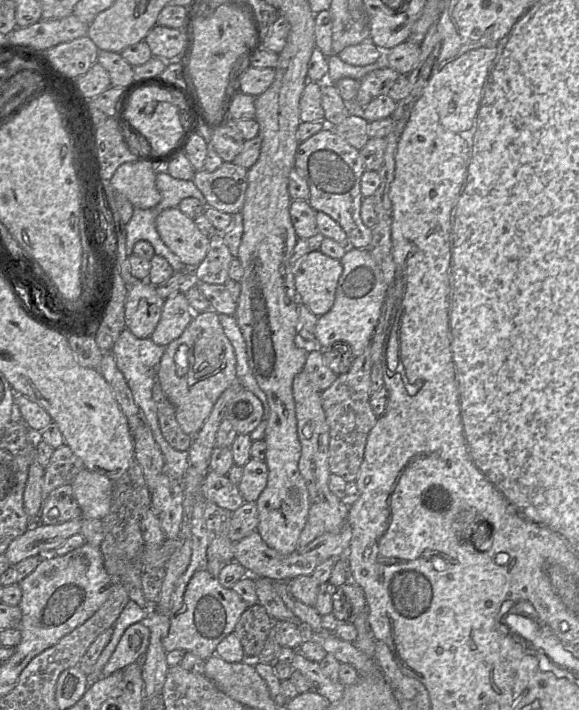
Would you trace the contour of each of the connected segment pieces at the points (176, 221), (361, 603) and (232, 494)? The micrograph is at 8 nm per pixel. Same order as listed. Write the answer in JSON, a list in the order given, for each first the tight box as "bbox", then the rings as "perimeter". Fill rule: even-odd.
[{"bbox":[156,207,210,269],"perimeter":[[[178,207],[165,209],[157,216],[156,230],[186,269],[194,269],[206,257],[210,239]]]},{"bbox":[332,583,367,624],"perimeter":[[[345,583],[333,595],[332,614],[341,622],[353,624],[360,613],[367,610],[363,589],[355,583]]]},{"bbox":[201,471,244,512],"perimeter":[[[208,471],[206,474],[201,493],[207,502],[213,502],[231,512],[244,503],[238,486],[233,484],[226,475],[219,475],[214,471]]]}]

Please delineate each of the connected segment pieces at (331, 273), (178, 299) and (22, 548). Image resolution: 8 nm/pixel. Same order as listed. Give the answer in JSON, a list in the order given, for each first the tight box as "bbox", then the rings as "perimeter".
[{"bbox":[293,251,343,317],"perimeter":[[[311,251],[293,266],[295,288],[300,303],[317,317],[333,306],[343,267],[338,259]]]},{"bbox":[150,292,193,347],"perimeter":[[[183,292],[170,296],[164,302],[160,321],[150,339],[158,346],[167,347],[181,336],[193,316]]]},{"bbox":[4,517,82,567],"perimeter":[[[78,517],[57,525],[36,523],[13,540],[4,555],[9,560],[11,567],[30,556],[49,555],[68,538],[80,534],[82,520],[81,517]]]}]

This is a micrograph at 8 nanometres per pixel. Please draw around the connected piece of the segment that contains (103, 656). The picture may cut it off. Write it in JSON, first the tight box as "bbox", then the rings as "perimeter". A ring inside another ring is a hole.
{"bbox":[88,600,149,687],"perimeter":[[[129,600],[120,616],[113,625],[113,633],[107,646],[101,652],[93,671],[88,676],[88,687],[102,677],[102,670],[116,649],[122,635],[128,627],[145,620],[149,616],[149,609],[141,608],[137,603]]]}

